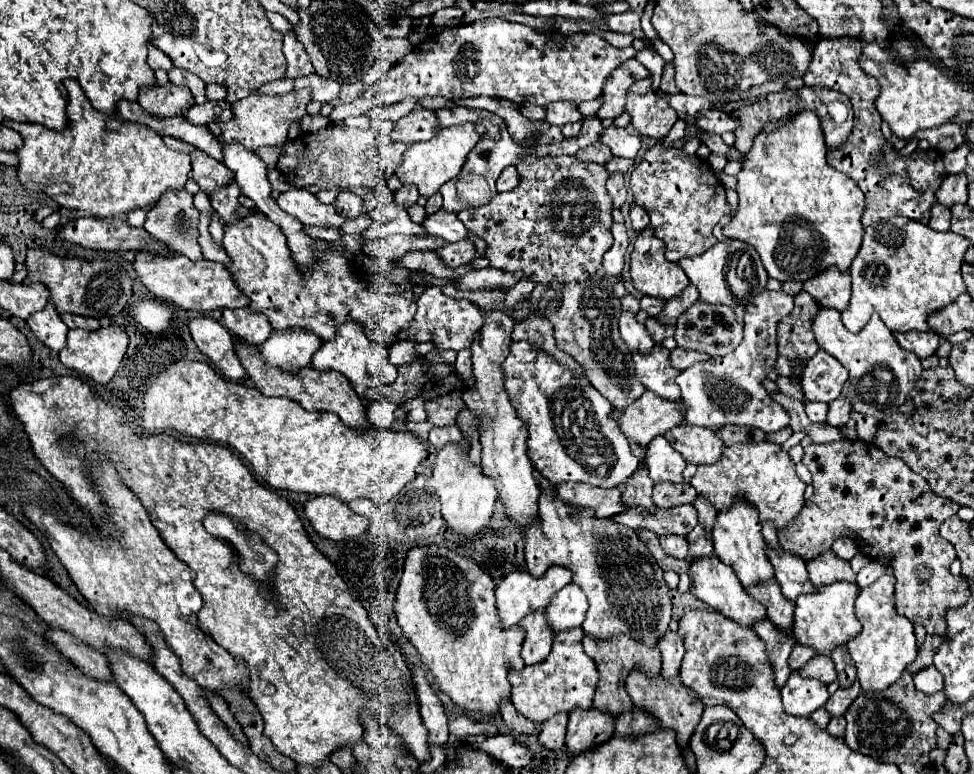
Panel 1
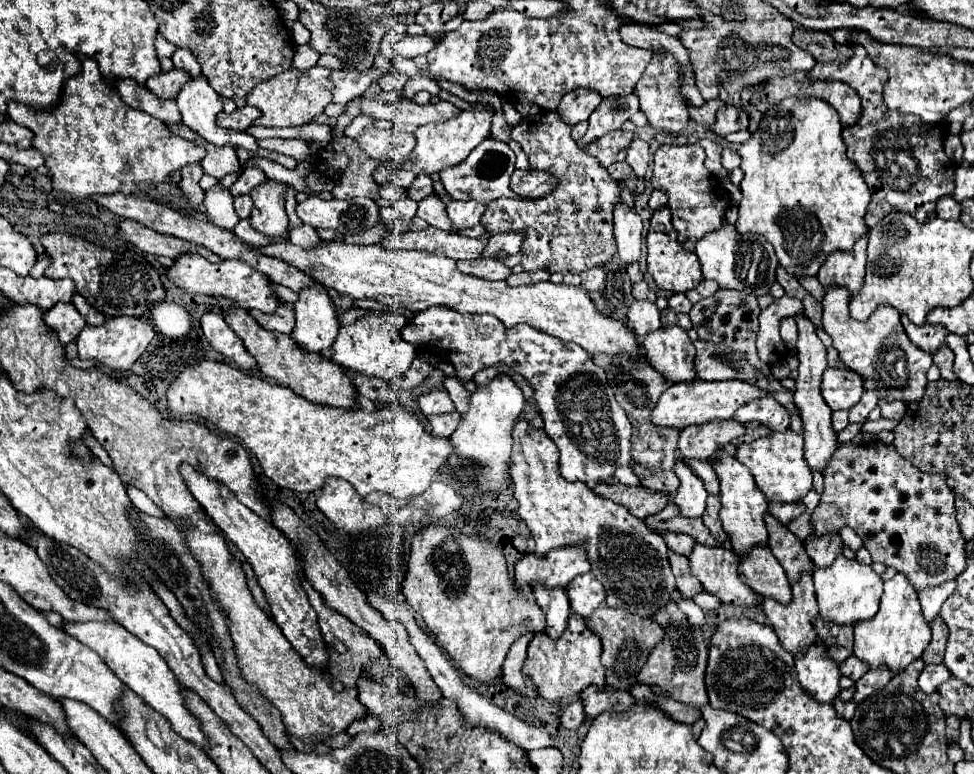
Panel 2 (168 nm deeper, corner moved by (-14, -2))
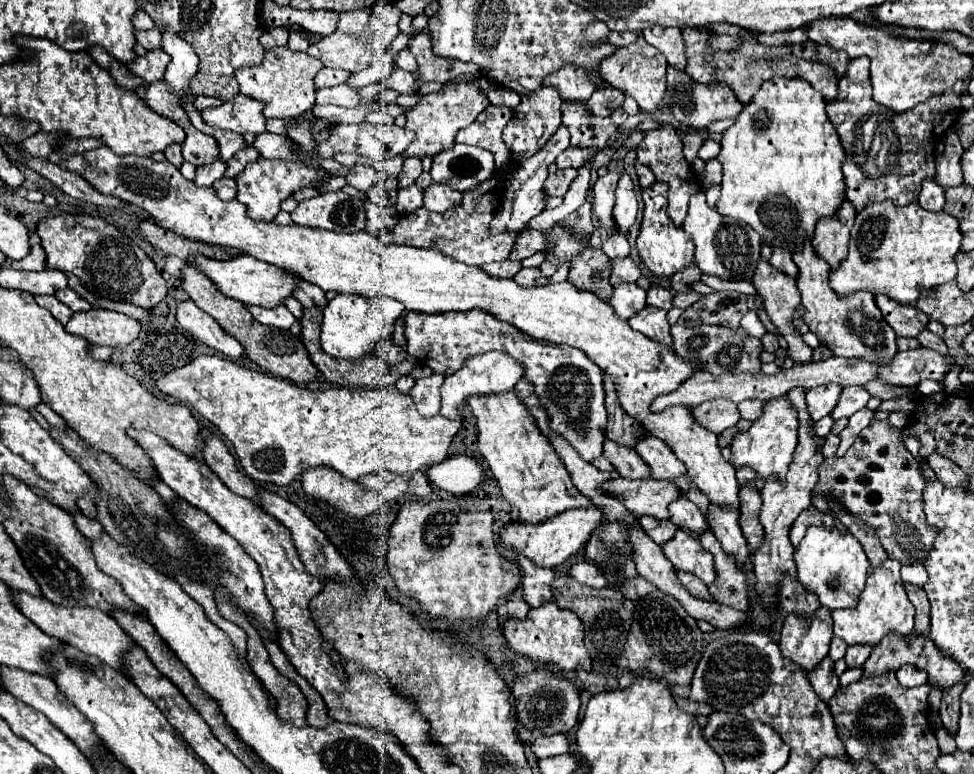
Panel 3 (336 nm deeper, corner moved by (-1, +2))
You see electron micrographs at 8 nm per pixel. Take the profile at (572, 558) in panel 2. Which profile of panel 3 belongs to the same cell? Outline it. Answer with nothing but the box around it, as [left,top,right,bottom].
[499,506,603,568]

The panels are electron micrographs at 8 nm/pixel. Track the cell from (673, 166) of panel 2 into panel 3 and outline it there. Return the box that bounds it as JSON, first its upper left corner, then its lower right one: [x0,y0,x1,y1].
[637,124,701,226]

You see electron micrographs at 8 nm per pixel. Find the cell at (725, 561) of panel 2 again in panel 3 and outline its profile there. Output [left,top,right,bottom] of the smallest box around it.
[663,530,717,586]

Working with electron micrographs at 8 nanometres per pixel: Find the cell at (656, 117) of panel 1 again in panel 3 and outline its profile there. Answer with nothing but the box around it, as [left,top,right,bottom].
[601,36,667,114]

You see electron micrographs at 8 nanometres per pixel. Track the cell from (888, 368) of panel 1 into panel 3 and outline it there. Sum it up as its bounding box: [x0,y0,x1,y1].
[793,246,897,364]

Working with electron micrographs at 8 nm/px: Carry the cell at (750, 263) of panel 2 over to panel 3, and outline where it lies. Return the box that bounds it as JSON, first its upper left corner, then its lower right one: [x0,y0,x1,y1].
[683,192,761,280]

